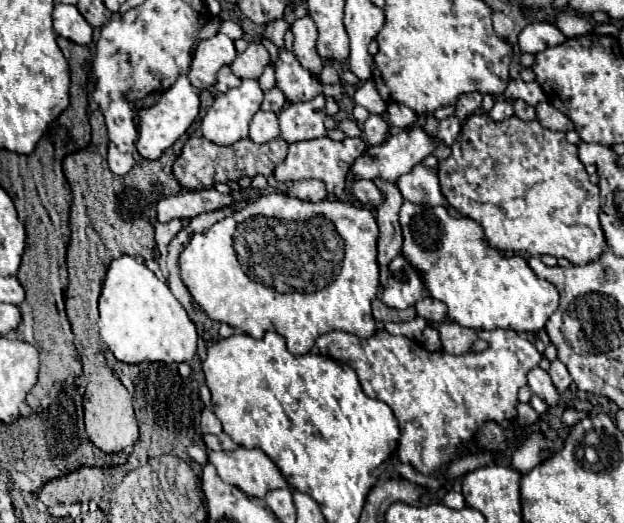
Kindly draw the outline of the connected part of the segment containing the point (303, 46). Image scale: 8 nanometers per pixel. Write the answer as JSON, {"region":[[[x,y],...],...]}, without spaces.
{"region":[[[304,16],[292,24],[292,34],[294,34],[294,56],[298,62],[308,68],[314,76],[320,76],[322,70],[322,58],[316,52],[316,40],[318,40],[318,30],[312,20],[312,16]]]}

